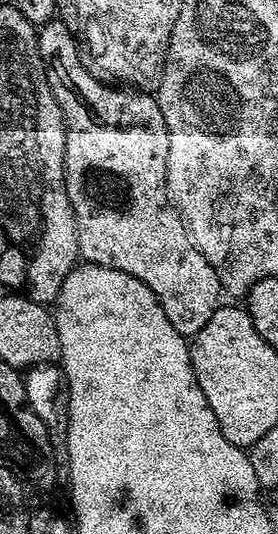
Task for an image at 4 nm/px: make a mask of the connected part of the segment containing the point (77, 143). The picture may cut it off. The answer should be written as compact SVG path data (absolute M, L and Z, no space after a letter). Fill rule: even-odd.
M59 18L43 25L39 29L38 39L50 90L64 115L64 185L78 230L81 257L87 263L122 270L138 278L156 295L166 318L170 318L170 326L174 326L174 330L185 338L196 336L198 330L214 318L216 309L221 307L222 289L214 266L206 262L204 255L196 249L195 242L188 237L188 228L168 195L166 166L170 138L159 99L144 90L125 90L113 86L95 71L92 73L80 57L77 37Z

